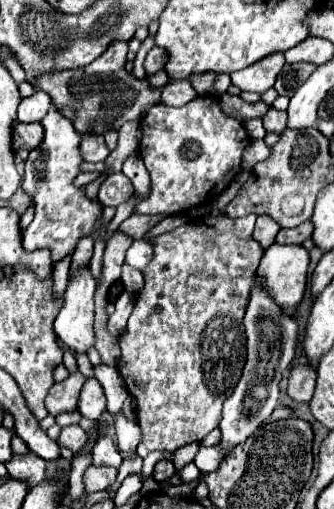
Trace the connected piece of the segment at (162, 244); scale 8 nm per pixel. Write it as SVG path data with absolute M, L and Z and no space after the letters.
M209 214L151 240L155 244L155 256L143 272L145 286L137 292L135 308L119 338L121 358L117 364L129 394L137 400L139 428L143 432L137 446L141 458L153 450L177 450L205 438L219 424L223 402L241 378L247 356L241 320L253 276L263 256L261 244L253 240L255 218L255 214L243 218Z

